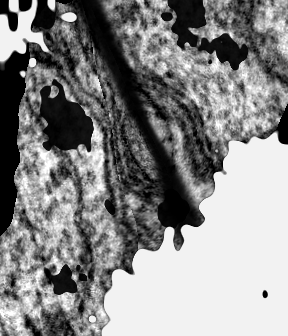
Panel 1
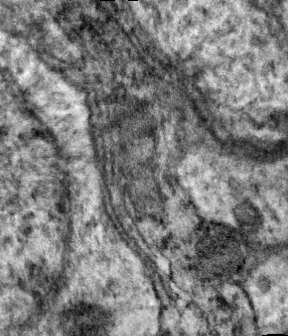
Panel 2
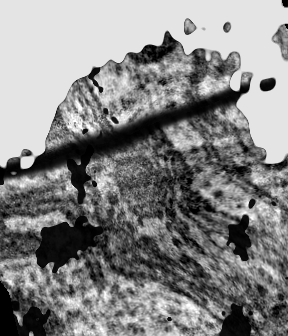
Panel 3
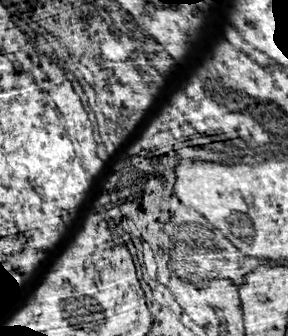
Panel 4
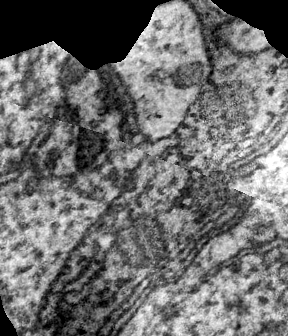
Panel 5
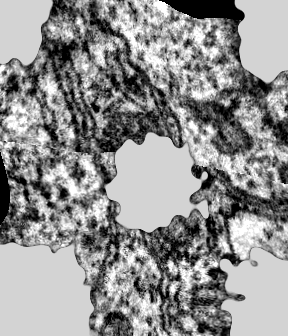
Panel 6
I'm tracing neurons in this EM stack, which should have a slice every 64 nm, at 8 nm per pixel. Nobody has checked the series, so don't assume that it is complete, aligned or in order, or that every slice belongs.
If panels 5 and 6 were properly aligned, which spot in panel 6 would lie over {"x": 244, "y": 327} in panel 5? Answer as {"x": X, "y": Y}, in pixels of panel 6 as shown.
{"x": 36, "y": 196}

